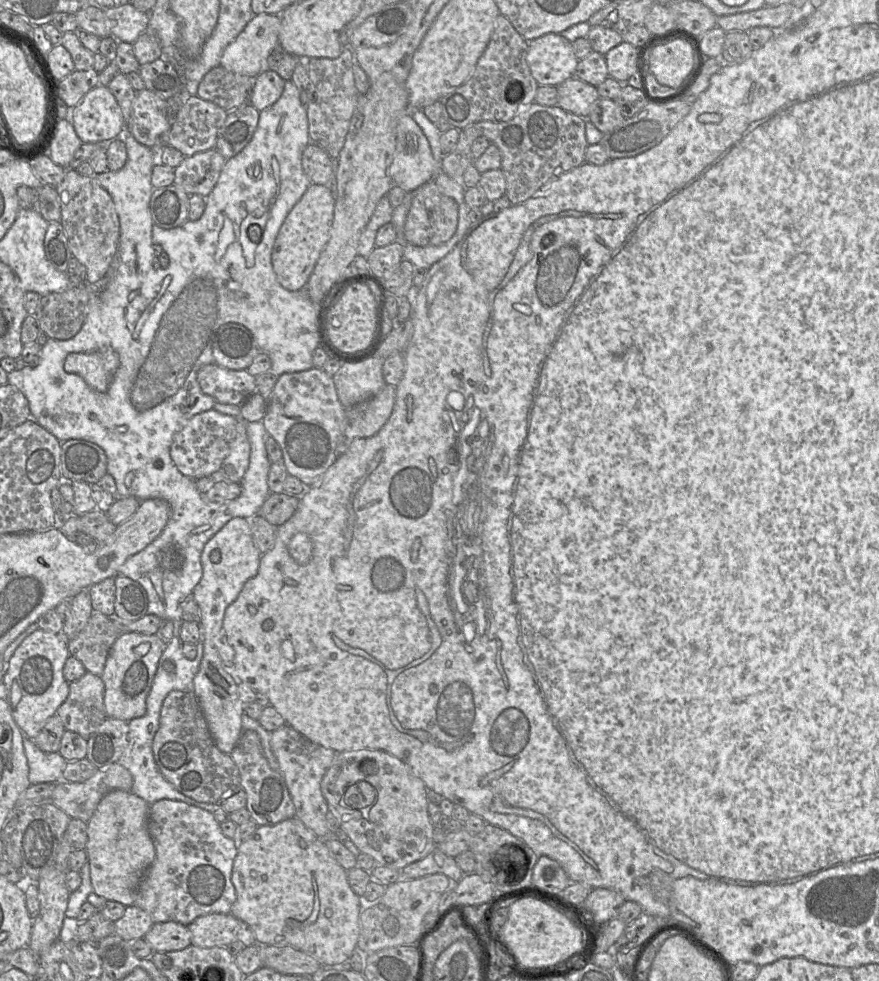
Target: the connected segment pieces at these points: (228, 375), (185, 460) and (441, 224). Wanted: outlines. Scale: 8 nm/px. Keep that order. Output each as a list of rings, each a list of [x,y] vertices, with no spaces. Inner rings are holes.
[[[216,363],[202,366],[197,373],[203,393],[219,403],[238,406],[256,392],[255,378],[247,370],[231,370]]]
[[[208,410],[193,416],[176,433],[170,446],[170,457],[179,472],[195,481],[211,477],[218,472],[237,440],[237,421],[238,418],[215,410]]]
[[[434,181],[422,185],[413,193],[403,230],[405,244],[426,247],[441,245],[450,240],[458,225],[459,208],[456,201],[445,195]]]

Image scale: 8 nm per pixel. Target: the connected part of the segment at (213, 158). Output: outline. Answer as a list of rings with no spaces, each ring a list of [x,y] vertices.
[[[215,148],[185,157],[174,170],[174,184],[190,195],[207,197],[216,185],[226,161]]]

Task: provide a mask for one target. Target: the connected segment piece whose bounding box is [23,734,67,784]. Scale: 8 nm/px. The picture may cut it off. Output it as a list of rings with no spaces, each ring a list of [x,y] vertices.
[[[23,734],[24,751],[29,767],[30,784],[57,783],[62,780],[67,761],[59,752],[44,752]]]

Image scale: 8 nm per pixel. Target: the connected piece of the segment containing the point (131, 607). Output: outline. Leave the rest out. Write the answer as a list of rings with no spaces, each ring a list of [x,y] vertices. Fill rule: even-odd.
[[[116,575],[115,588],[114,617],[117,620],[136,621],[147,615],[147,593],[138,582]]]

